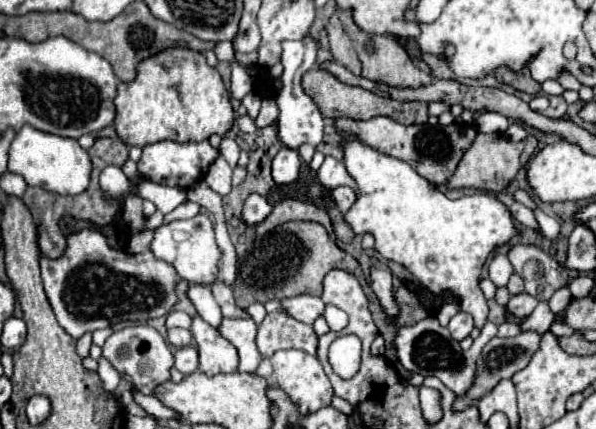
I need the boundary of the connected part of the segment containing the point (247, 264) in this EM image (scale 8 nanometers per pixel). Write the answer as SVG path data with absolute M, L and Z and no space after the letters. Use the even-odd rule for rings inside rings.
M288 221L266 233L264 237L256 239L250 251L238 261L238 277L234 285L234 297L238 307L248 307L256 301L266 303L270 299L286 299L286 297L296 297L302 293L310 295L322 295L322 279L328 271L332 269L342 269L350 271L360 283L362 289L370 301L370 313L374 317L374 323L380 329L380 335L386 339L386 353L384 357L394 361L394 349L390 341L394 339L396 327L388 323L386 315L382 313L376 295L368 287L360 263L346 251L342 251L326 233L326 229L320 223L308 223L308 221Z

